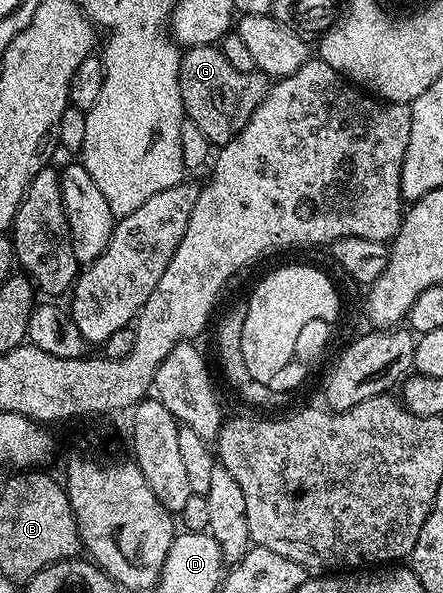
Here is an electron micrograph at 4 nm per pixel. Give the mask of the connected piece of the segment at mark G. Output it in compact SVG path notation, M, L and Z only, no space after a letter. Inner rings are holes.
M217 45L190 46L181 57L180 97L185 116L207 135L210 144L217 147L225 145L236 133L236 116L243 119L257 109L270 84L271 79L261 70L236 70Z

